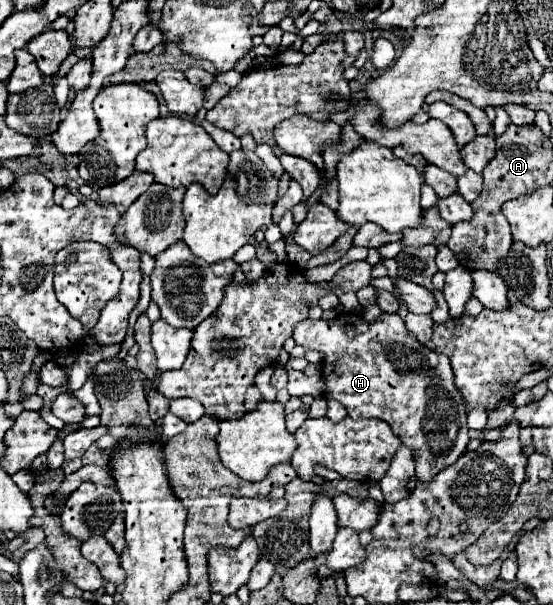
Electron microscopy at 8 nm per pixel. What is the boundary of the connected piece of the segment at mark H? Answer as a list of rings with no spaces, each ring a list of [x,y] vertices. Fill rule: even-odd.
[[[340,313],[334,321],[322,321],[322,319],[312,321],[312,319],[304,319],[304,321],[300,321],[300,323],[294,327],[294,335],[292,335],[292,337],[294,337],[294,341],[296,341],[298,345],[302,345],[304,349],[316,349],[316,351],[320,351],[320,353],[324,355],[324,361],[322,361],[322,377],[324,377],[324,381],[326,381],[326,393],[324,393],[326,397],[332,397],[332,399],[340,401],[340,403],[348,409],[348,415],[350,415],[352,419],[376,417],[376,419],[382,419],[382,421],[390,423],[394,435],[398,435],[400,441],[402,441],[408,449],[412,449],[412,453],[414,453],[416,479],[418,479],[418,481],[422,481],[422,483],[432,481],[432,477],[434,477],[438,471],[442,471],[444,467],[452,465],[452,463],[466,451],[466,445],[468,445],[468,441],[470,441],[470,433],[468,433],[470,429],[468,429],[468,425],[466,425],[466,405],[464,405],[462,395],[458,393],[458,389],[456,389],[456,385],[454,385],[454,373],[452,373],[450,361],[448,361],[446,355],[436,353],[436,351],[426,349],[424,345],[420,345],[420,343],[404,329],[404,321],[400,319],[400,315],[396,315],[396,313],[384,315],[382,319],[378,319],[378,321],[374,321],[374,323],[366,323],[358,313]]]

